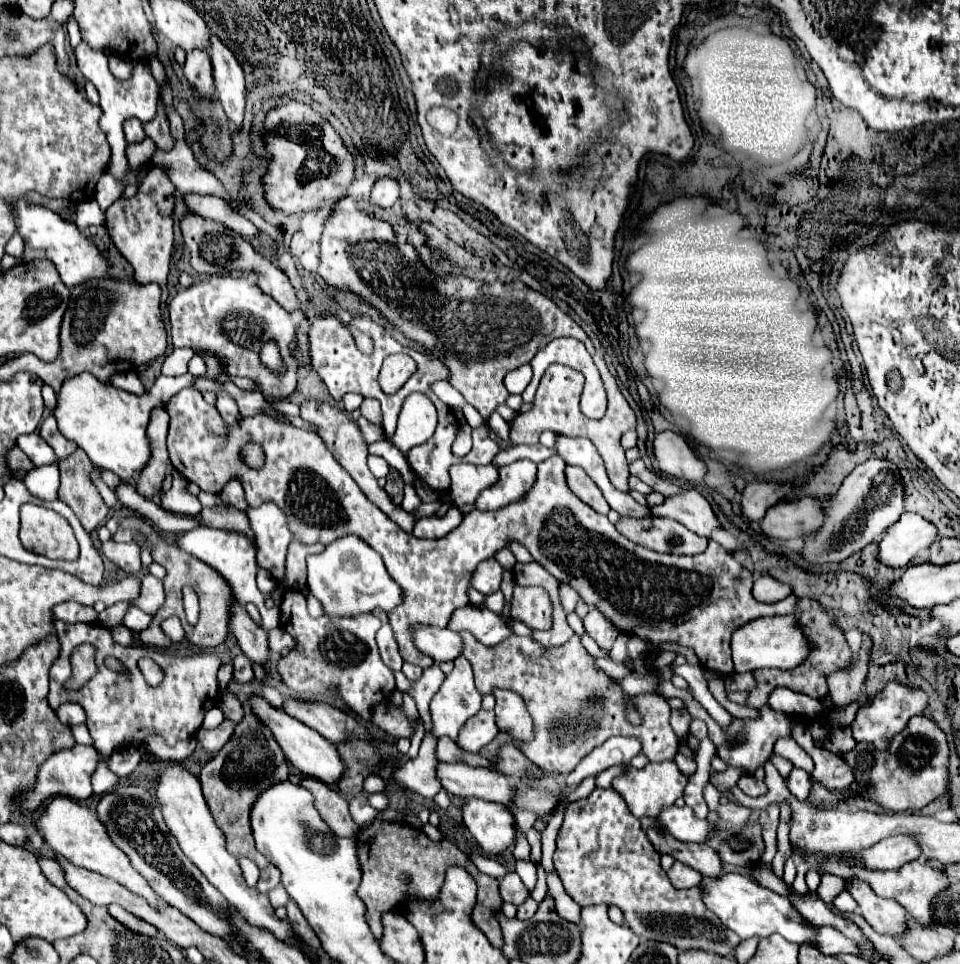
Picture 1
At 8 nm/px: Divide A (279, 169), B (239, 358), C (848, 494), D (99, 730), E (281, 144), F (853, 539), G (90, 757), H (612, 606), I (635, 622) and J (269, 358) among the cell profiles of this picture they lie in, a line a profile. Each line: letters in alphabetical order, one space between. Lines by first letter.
A E
B
C F
D
G
H I
J

